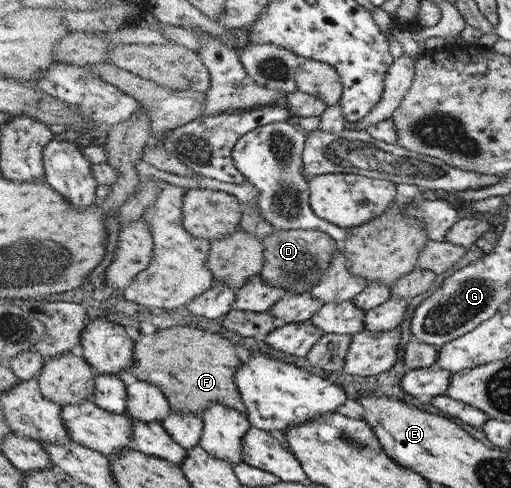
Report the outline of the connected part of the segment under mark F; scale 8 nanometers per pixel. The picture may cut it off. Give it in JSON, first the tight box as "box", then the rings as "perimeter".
{"box":[129,324,246,416],"perimeter":[[[175,324],[173,328],[152,334],[141,333],[136,340],[136,364],[129,372],[138,380],[161,387],[173,410],[183,415],[205,416],[207,409],[215,403],[227,404],[246,415],[246,406],[235,383],[235,371],[242,363],[229,338],[213,330],[201,330],[199,326]]]}

